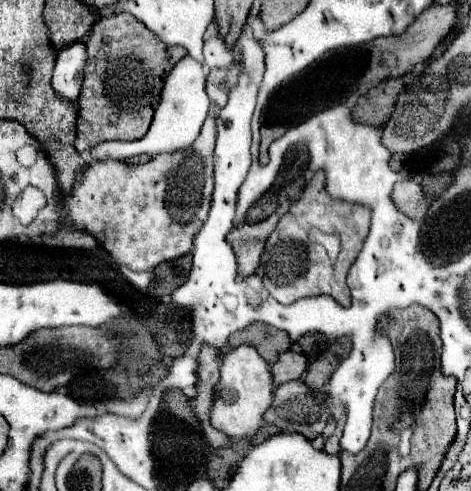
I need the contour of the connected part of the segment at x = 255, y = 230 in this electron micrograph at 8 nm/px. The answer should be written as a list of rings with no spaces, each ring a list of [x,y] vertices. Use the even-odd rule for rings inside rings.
[[[284,201],[276,209],[276,213],[272,213],[268,219],[254,223],[254,227],[244,225],[242,229],[234,229],[228,235],[228,241],[234,247],[236,257],[238,257],[240,277],[248,277],[248,275],[252,275],[256,271],[256,267],[260,265],[260,255],[264,251],[266,239],[276,229],[276,223],[288,211],[288,207],[290,207],[290,201]]]

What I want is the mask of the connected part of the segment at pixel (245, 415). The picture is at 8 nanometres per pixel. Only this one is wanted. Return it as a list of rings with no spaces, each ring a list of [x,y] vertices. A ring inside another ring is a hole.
[[[240,345],[222,357],[220,383],[216,387],[216,403],[212,407],[212,425],[224,431],[232,439],[252,437],[264,423],[264,413],[272,405],[274,381],[270,365],[260,357],[260,353],[250,345]]]

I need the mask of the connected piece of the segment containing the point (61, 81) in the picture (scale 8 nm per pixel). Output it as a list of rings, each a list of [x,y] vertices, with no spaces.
[[[76,41],[72,47],[62,49],[56,57],[56,67],[52,73],[52,87],[62,99],[66,99],[72,105],[76,105],[78,95],[80,95],[84,63],[86,63],[86,47],[82,41]]]

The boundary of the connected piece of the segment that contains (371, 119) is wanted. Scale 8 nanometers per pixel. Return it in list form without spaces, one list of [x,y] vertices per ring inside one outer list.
[[[404,77],[386,79],[380,85],[372,87],[364,97],[358,99],[358,105],[354,107],[356,117],[362,123],[384,125],[384,121],[388,121],[386,117],[392,115],[392,109],[402,89],[404,89]]]

